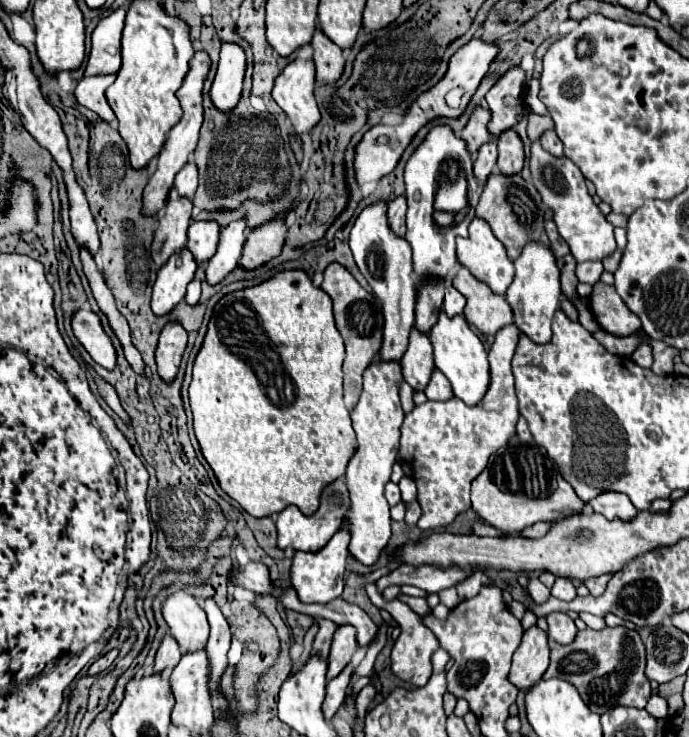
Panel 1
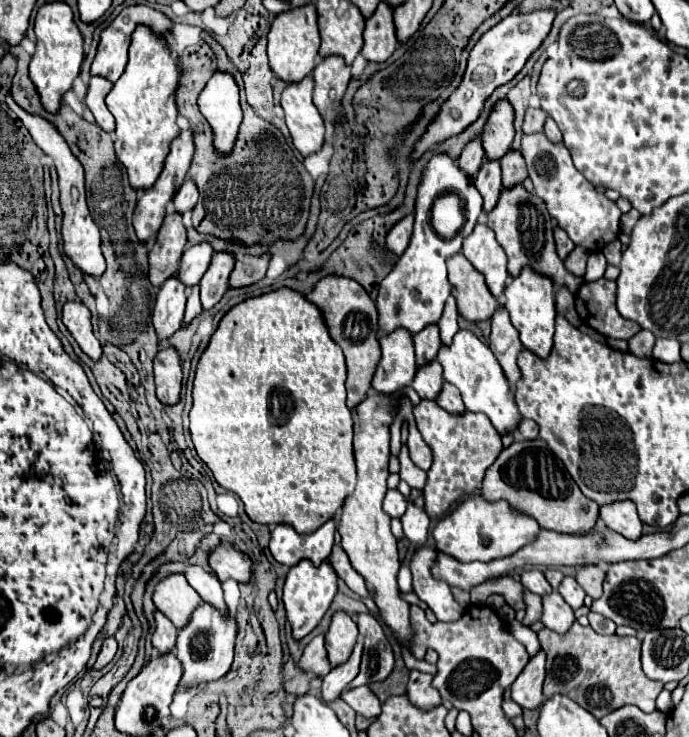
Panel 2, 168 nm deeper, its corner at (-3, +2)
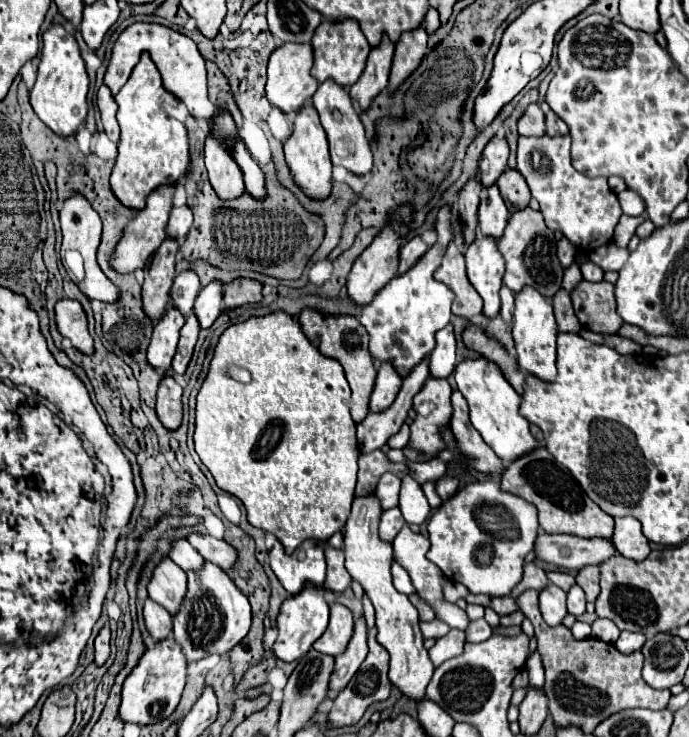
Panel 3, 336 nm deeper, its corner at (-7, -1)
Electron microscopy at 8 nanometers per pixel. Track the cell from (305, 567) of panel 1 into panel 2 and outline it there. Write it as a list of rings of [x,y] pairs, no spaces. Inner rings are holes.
[[[301,560],[297,566],[293,566],[285,578],[285,588],[283,588],[283,602],[285,602],[285,612],[287,620],[291,624],[291,634],[295,640],[305,638],[325,616],[333,596],[337,594],[337,574],[331,564],[325,560],[319,568],[309,564],[309,560]]]

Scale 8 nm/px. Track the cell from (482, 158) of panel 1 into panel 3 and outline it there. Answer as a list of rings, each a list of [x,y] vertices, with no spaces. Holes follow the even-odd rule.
[[[497,185],[485,187],[479,203],[479,229],[483,235],[499,239],[505,223],[509,221],[509,209],[499,193]]]

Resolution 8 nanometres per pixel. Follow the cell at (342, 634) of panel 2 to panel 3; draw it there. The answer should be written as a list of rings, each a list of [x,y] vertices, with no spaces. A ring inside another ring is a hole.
[[[331,603],[331,619],[329,619],[329,627],[327,631],[321,635],[321,639],[317,639],[317,643],[313,643],[313,649],[337,657],[341,653],[345,653],[351,637],[353,637],[353,613],[341,605],[341,603]]]

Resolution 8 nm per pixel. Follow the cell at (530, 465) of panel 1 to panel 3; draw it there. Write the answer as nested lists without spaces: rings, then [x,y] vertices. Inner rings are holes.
[[[537,447],[511,461],[501,475],[501,489],[533,503],[539,511],[539,525],[545,533],[567,533],[585,539],[613,535],[613,517],[597,507],[583,489],[579,491],[579,483],[567,469],[563,471],[563,467],[557,465],[547,447]]]

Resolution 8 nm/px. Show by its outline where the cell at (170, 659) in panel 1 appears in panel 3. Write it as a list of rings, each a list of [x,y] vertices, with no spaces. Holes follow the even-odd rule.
[[[151,599],[145,601],[143,617],[145,617],[147,631],[149,631],[149,635],[153,637],[155,643],[173,635],[173,617],[169,615],[169,611],[165,611],[161,605],[153,603]]]

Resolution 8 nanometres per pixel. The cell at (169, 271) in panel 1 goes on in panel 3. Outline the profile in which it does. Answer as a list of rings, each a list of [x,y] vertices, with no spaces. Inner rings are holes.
[[[169,305],[167,313],[155,325],[151,345],[147,349],[147,361],[155,369],[167,371],[171,367],[171,359],[175,355],[175,349],[179,343],[179,331],[183,323],[185,323],[185,317],[177,311],[177,307]]]

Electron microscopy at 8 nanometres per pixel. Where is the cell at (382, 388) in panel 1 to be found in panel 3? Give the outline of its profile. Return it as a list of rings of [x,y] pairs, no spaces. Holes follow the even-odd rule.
[[[373,493],[361,495],[353,499],[353,511],[345,525],[345,567],[349,575],[361,583],[367,597],[371,599],[377,615],[377,641],[389,651],[389,679],[395,687],[399,687],[407,697],[419,701],[425,697],[425,687],[433,677],[433,663],[427,655],[427,649],[423,647],[423,635],[419,629],[419,613],[409,601],[407,595],[399,593],[393,587],[393,575],[391,575],[391,563],[393,563],[393,551],[391,543],[383,541],[379,537],[379,521],[381,521],[381,501]]]

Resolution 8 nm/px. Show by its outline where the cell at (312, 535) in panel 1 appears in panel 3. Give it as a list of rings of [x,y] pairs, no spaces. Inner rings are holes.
[[[307,539],[289,555],[285,553],[285,547],[275,541],[273,549],[269,551],[269,565],[279,581],[285,585],[285,589],[293,595],[301,591],[305,581],[325,581],[325,543],[317,539]]]

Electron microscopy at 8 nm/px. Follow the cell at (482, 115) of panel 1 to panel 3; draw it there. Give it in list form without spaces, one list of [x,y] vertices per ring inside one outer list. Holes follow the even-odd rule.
[[[471,177],[465,187],[459,191],[457,197],[457,207],[459,207],[459,215],[465,221],[465,241],[471,243],[475,239],[475,231],[477,231],[477,207],[479,207],[479,195],[481,195],[481,181],[477,177]]]

